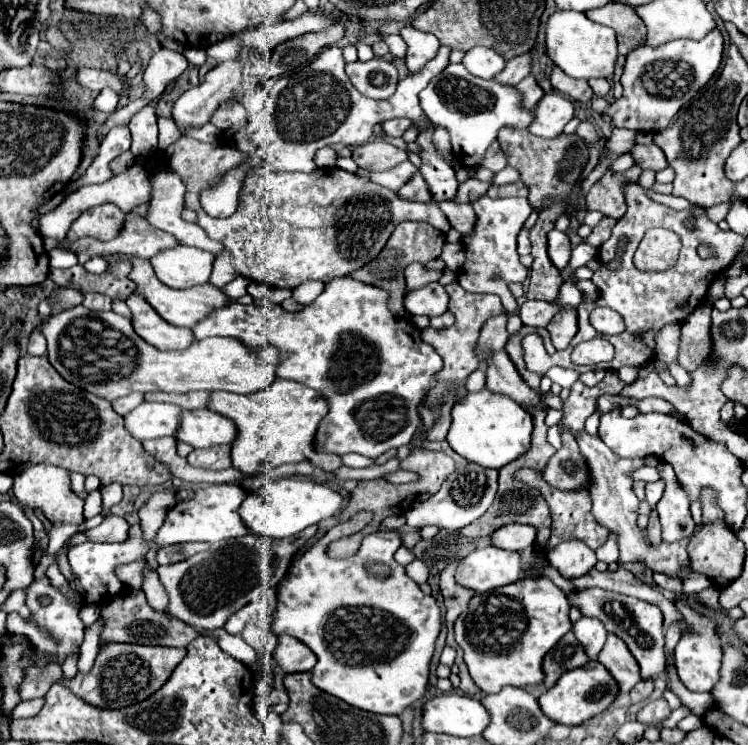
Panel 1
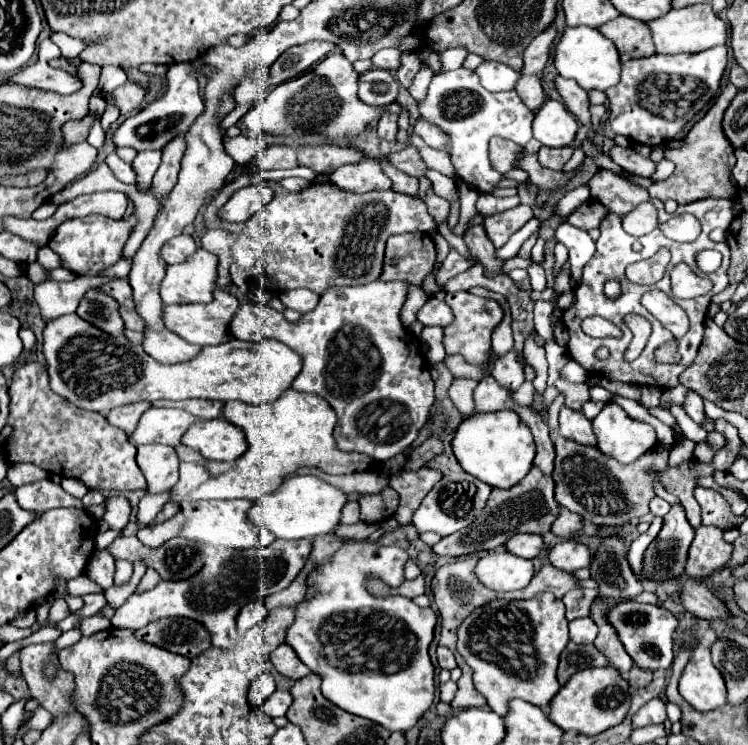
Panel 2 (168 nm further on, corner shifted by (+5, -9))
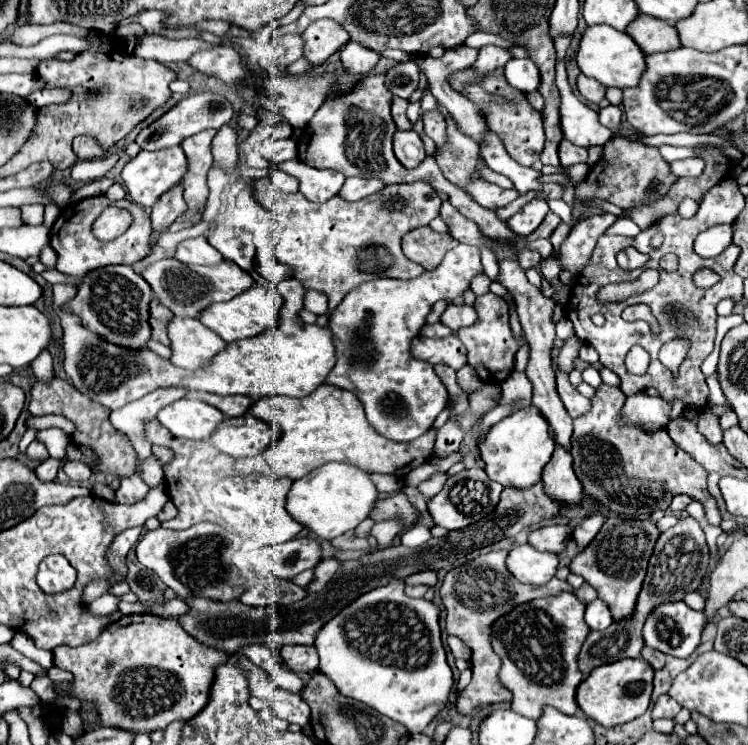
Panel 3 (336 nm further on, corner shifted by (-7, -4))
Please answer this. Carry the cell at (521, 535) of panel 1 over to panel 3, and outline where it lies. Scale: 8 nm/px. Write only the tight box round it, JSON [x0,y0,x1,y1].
[528,525,572,553]

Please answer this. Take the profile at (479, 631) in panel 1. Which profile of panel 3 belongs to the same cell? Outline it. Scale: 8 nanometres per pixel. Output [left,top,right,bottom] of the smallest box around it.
[492,591,588,719]

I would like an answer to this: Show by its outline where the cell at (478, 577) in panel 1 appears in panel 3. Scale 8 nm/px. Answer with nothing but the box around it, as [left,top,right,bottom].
[506,543,558,585]

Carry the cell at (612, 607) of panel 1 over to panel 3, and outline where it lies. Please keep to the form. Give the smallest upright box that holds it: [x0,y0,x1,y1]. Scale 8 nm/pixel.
[642,601,706,659]

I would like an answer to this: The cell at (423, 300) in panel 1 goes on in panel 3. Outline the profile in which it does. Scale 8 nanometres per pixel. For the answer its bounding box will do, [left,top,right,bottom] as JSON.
[440,303,476,331]

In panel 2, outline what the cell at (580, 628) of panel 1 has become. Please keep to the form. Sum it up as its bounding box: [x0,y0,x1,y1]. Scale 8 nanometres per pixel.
[570,616,598,644]

